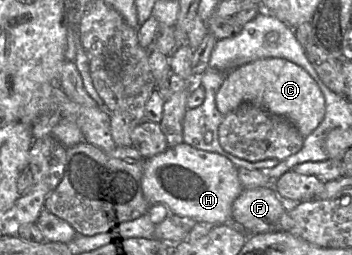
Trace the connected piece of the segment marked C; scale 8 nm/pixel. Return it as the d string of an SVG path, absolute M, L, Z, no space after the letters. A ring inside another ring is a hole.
M282 58L258 59L227 72L216 93L216 106L223 115L235 110L244 102L250 102L269 112L283 116L292 122L303 137L310 135L325 116L325 98L315 80L300 66Z

